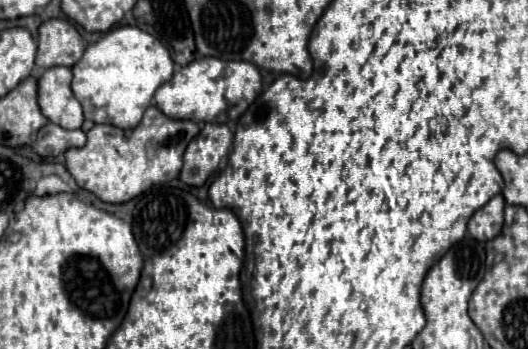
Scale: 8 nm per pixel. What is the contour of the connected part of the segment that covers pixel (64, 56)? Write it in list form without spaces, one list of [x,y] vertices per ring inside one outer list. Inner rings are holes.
[[[49,19],[39,27],[39,49],[37,49],[37,67],[55,67],[65,65],[73,67],[83,51],[85,43],[77,31],[77,27],[67,19]]]

